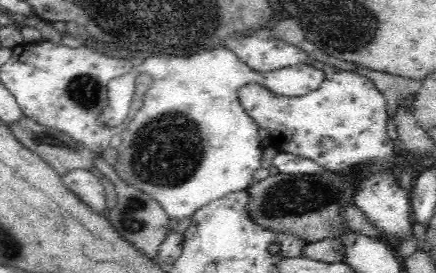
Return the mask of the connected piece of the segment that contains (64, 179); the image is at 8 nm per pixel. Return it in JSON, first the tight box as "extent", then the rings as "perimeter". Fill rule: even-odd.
{"extent":[61,168,107,214],"perimeter":[[[75,168],[61,176],[61,184],[73,192],[88,208],[102,214],[107,208],[105,203],[105,184],[100,183],[92,171]]]}

